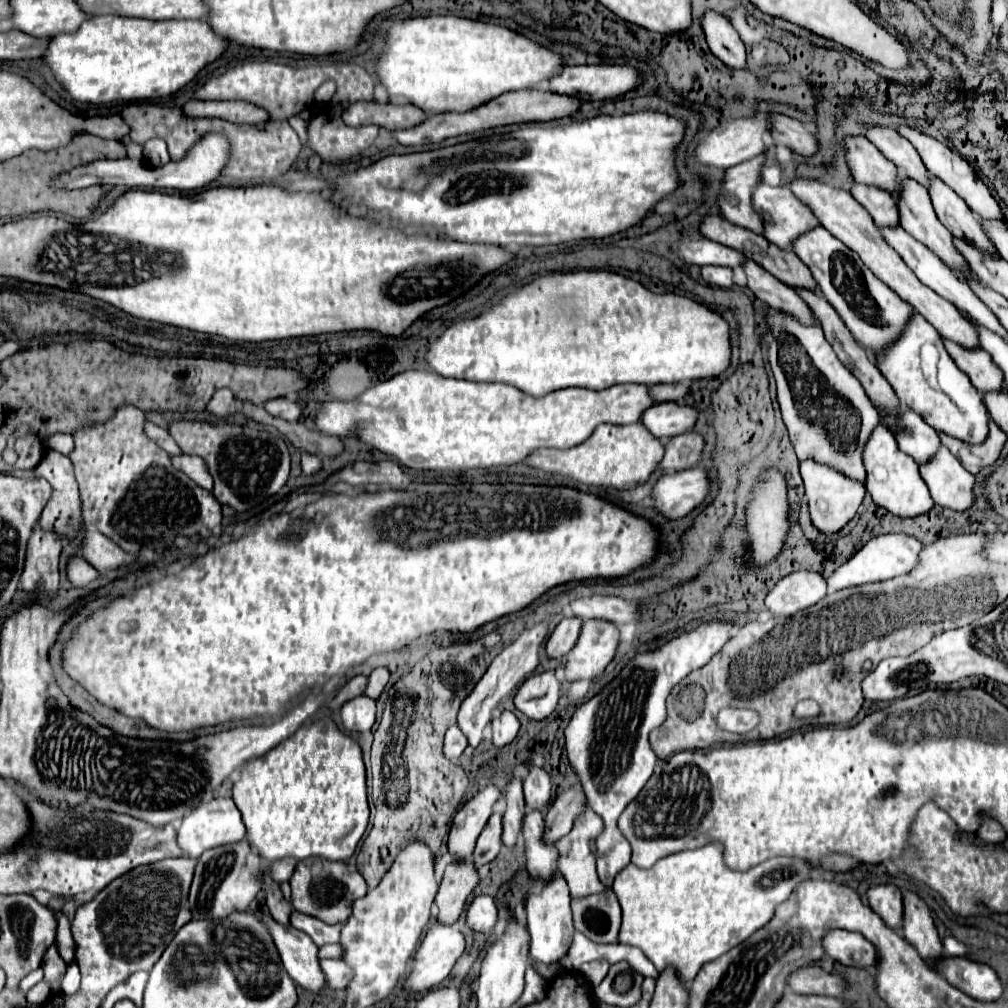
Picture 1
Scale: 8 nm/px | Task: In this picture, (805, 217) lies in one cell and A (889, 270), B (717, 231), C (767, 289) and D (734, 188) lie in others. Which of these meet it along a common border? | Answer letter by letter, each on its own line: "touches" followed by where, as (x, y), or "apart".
A: touches (805, 203)
B: touches (775, 244)
C: apart
D: touches (756, 209)

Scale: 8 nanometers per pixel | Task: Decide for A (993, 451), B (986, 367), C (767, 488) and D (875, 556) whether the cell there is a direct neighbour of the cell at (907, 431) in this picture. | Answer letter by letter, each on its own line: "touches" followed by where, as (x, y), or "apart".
A: touches (940, 439)
B: apart
C: apart
D: apart

